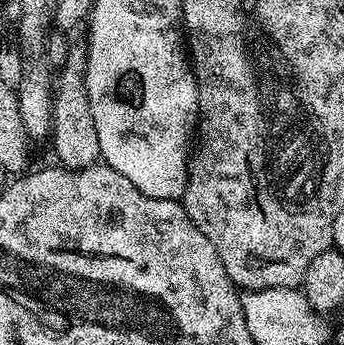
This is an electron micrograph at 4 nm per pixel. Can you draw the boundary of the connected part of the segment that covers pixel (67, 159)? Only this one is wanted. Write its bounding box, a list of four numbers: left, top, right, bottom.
[51,45,100,170]

